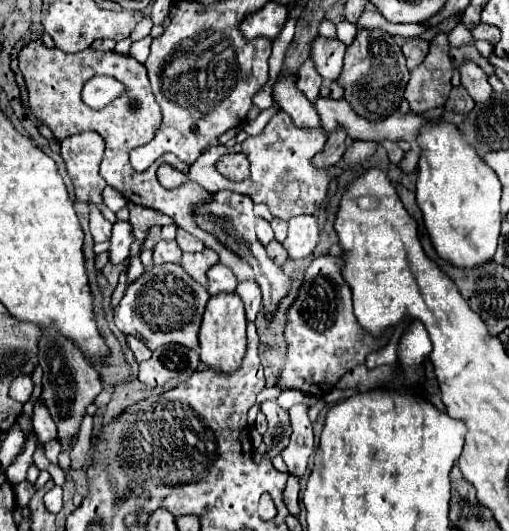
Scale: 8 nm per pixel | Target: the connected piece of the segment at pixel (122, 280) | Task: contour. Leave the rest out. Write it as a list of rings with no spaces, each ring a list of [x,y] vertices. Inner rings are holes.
[[[129,265],[123,269],[123,273],[121,273],[121,277],[119,277],[119,283],[117,283],[117,287],[115,287],[115,291],[113,291],[113,297],[111,297],[111,307],[117,307],[117,305],[119,305],[119,301],[121,301],[123,293],[125,293],[125,289],[127,289],[127,269],[129,269]]]

